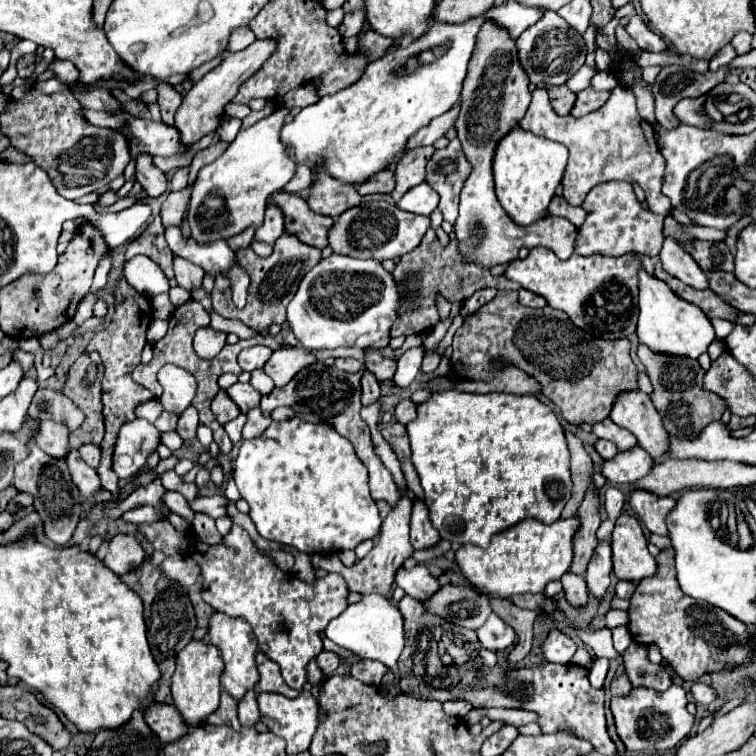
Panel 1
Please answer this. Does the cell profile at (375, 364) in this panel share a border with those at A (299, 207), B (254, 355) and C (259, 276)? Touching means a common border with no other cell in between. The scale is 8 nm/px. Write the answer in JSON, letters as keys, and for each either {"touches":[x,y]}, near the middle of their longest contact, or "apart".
{"A":"apart","B":"apart","C":"apart"}

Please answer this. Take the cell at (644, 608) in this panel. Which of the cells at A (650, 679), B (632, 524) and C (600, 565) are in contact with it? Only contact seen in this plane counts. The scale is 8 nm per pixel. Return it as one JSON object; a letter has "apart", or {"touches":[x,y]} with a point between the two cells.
{"A":{"touches":[640,644]},"B":{"touches":[656,569]},"C":"apart"}

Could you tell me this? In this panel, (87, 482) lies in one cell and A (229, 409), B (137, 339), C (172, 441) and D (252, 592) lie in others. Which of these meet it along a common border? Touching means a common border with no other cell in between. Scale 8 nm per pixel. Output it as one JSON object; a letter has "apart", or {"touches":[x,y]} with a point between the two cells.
{"A":"apart","B":{"touches":[99,479]},"C":"apart","D":"apart"}

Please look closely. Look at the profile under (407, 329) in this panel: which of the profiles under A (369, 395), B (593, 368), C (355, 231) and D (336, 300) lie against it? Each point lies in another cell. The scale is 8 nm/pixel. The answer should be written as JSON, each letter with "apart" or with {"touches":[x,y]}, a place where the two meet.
{"A":"apart","B":{"touches":[508,289]},"C":{"touches":[415,246]},"D":{"touches":[397,304]}}

